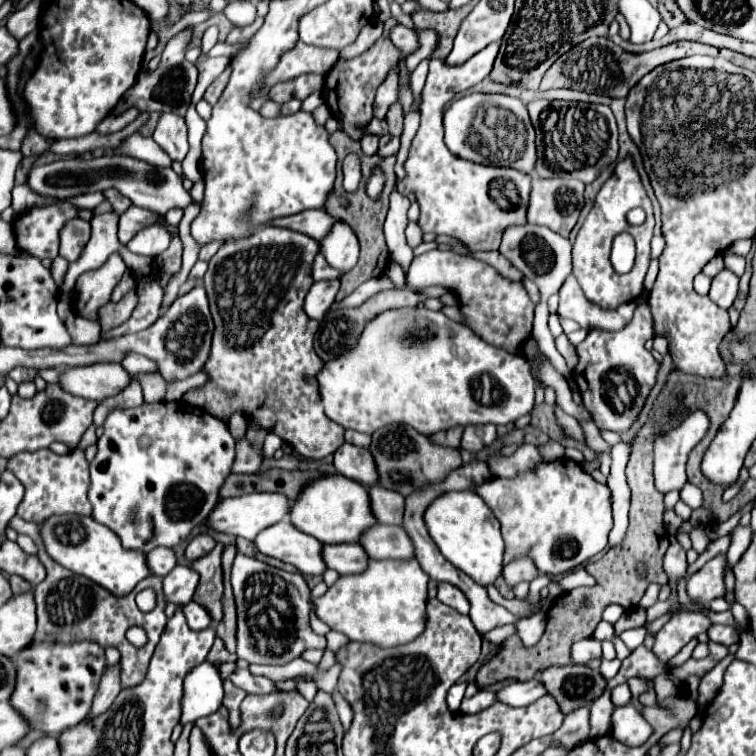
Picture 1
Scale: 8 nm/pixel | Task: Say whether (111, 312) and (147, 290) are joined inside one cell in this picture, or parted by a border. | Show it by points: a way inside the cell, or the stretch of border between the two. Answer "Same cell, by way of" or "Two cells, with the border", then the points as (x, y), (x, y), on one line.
Two cells, with the border (101, 331), (110, 331), (114, 327), (119, 327), (132, 316), (139, 299), (136, 289)

